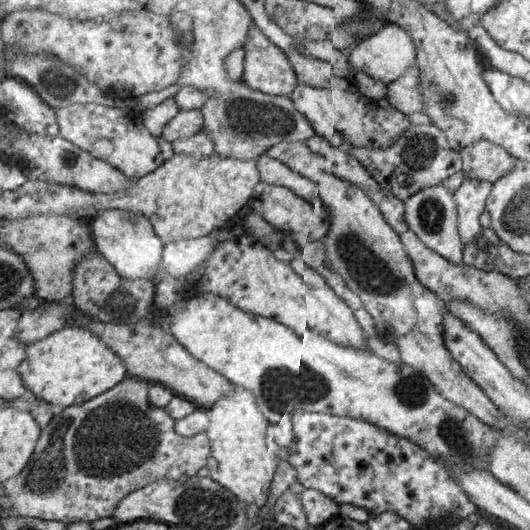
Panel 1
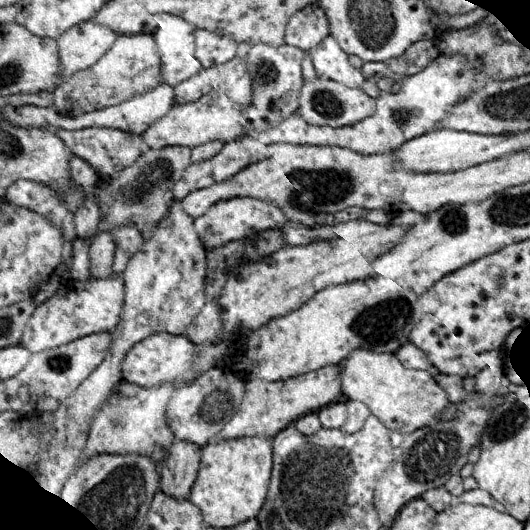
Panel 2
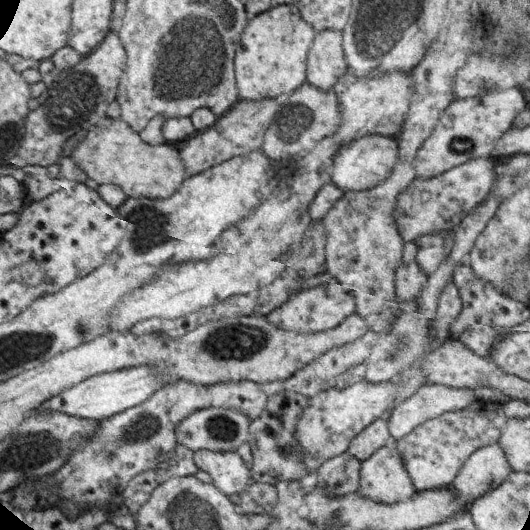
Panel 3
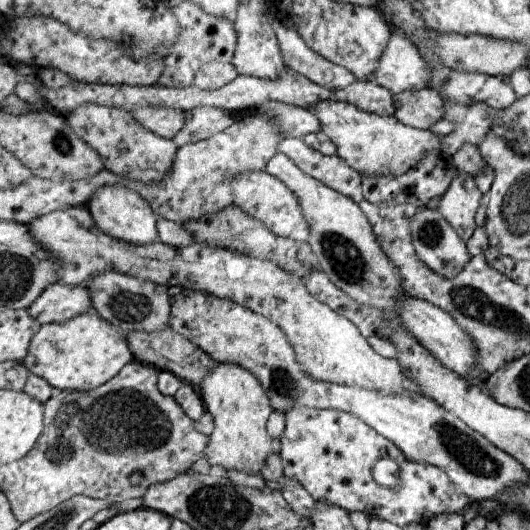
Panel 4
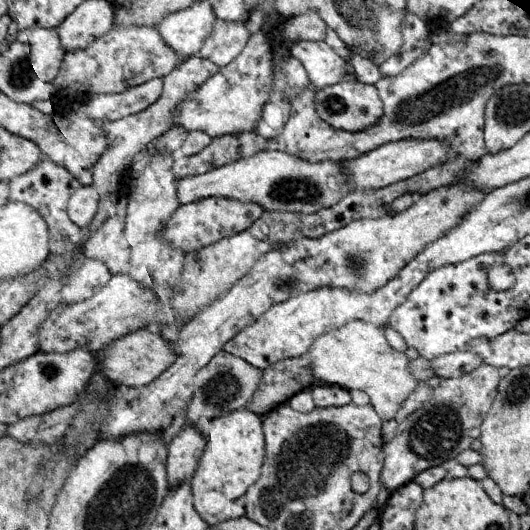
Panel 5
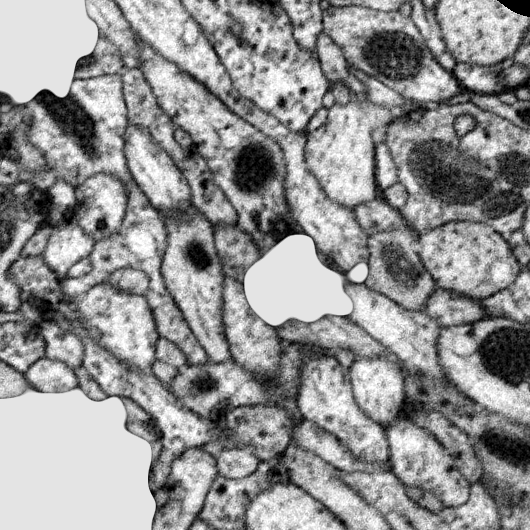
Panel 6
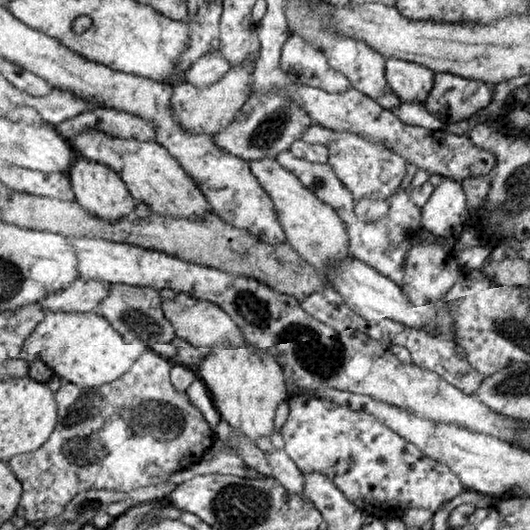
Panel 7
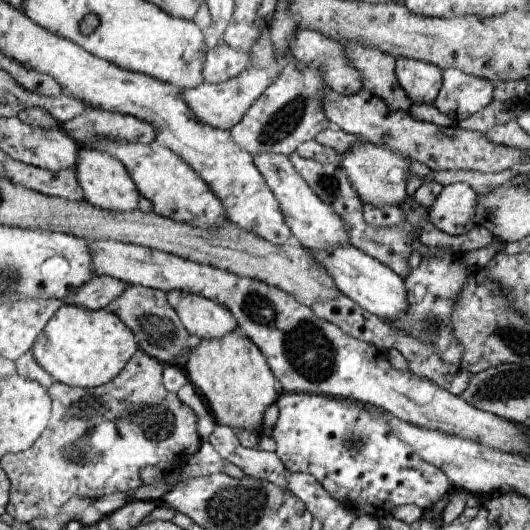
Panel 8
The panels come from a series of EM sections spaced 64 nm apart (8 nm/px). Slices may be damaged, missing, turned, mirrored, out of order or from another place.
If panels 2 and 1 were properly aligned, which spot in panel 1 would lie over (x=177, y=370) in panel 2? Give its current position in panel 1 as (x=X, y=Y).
(x=128, y=255)

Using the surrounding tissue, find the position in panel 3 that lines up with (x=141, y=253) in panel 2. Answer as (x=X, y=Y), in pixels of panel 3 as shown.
(x=388, y=265)

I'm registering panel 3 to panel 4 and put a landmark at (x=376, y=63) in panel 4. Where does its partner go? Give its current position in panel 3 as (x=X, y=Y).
(x=394, y=463)

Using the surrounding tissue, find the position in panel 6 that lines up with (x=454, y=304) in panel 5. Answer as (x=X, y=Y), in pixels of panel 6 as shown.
(x=270, y=67)

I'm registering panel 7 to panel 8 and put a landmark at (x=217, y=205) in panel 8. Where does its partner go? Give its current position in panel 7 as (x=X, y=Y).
(x=207, y=207)

